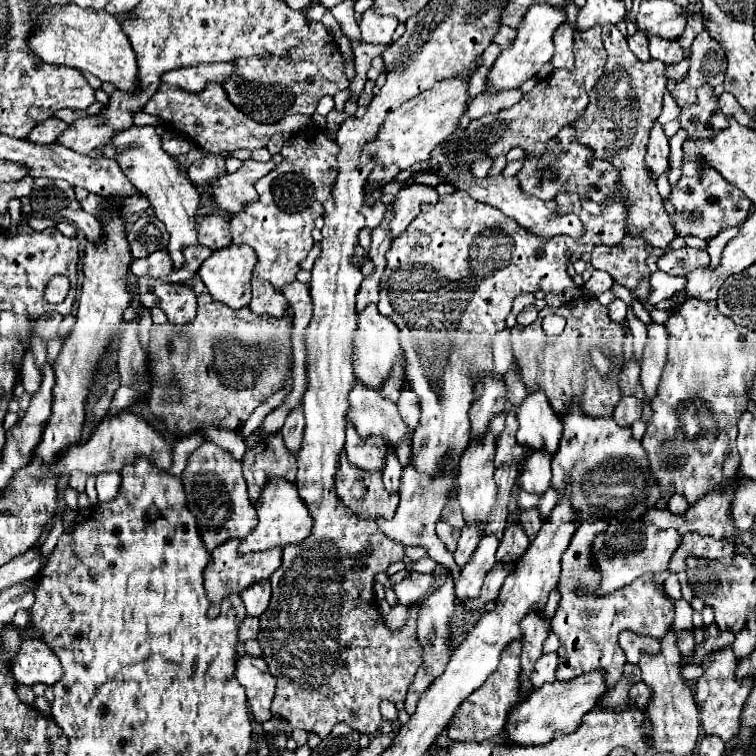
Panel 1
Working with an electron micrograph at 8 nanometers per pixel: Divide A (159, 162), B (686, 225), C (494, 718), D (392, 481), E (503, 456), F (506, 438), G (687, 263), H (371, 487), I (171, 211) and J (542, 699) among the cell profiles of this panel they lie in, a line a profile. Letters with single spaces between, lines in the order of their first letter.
A I
B
C
D
E F
G
H
J

